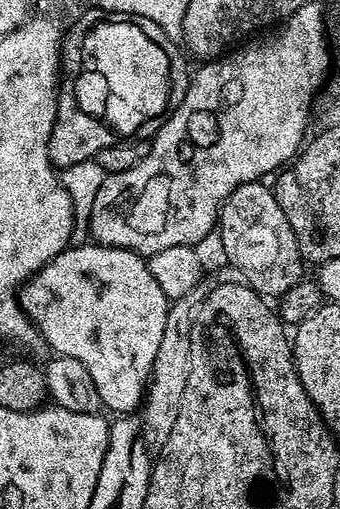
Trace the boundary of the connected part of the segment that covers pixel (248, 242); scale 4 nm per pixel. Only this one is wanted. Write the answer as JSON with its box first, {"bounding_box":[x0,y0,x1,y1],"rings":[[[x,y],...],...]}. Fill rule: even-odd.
{"bounding_box":[216,182,304,298],"rings":[[[262,182],[245,184],[228,194],[218,209],[216,236],[222,239],[222,248],[231,266],[245,283],[263,298],[281,298],[304,279],[304,261],[275,189],[264,185]]]}

